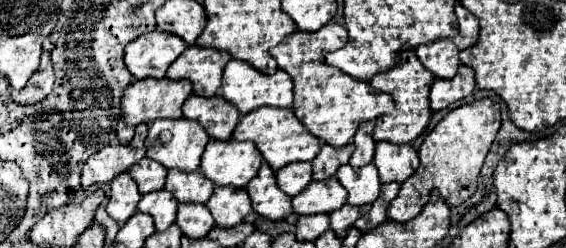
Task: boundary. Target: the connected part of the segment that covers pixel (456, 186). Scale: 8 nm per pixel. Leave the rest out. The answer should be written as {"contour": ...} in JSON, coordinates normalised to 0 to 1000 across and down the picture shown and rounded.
{"contour":[[[843,403],[814,435],[797,444],[758,548],[751,548],[740,597],[740,677],[716,726],[701,798],[687,823],[684,871],[694,895],[723,895],[733,879],[747,823],[758,806],[761,774],[776,774],[793,831],[811,831],[829,806],[843,766],[843,710],[850,694],[853,645],[885,516],[885,444],[871,403]]]}

